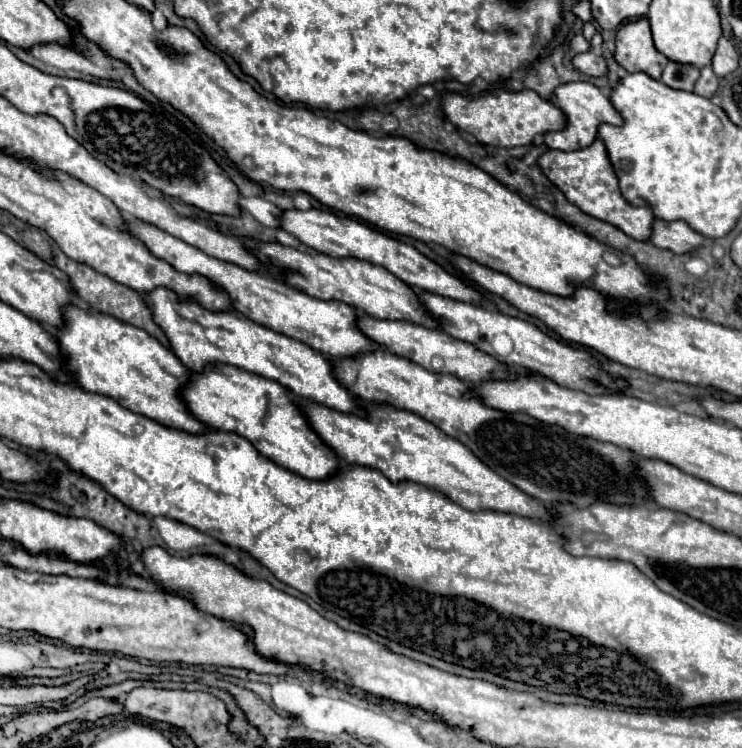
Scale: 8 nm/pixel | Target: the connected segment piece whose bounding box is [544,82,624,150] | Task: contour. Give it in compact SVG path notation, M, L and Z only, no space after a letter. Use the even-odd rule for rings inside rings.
M570 82L570 84L562 84L556 88L554 92L556 98L556 106L566 114L566 122L568 126L560 132L548 132L544 136L546 146L548 148L556 148L556 150L578 150L578 148L588 148L596 136L598 136L598 126L602 122L614 124L614 126L622 126L622 116L618 110L614 110L612 102L608 96L602 94L600 88L596 88L590 82Z

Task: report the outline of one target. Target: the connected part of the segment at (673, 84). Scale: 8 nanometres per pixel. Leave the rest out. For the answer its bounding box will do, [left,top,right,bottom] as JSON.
[662,62,700,90]

